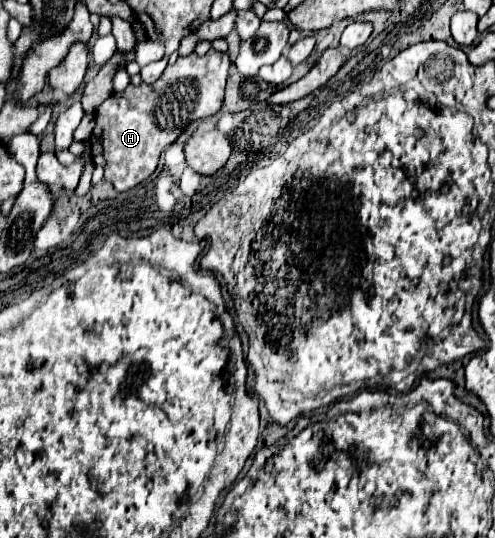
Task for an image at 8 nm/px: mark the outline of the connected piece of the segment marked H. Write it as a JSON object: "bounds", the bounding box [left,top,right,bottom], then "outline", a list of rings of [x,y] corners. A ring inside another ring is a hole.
{"bounds":[91,48,231,192],"outline":[[[213,48],[205,56],[197,56],[195,52],[191,52],[189,56],[179,56],[173,66],[167,66],[155,84],[141,84],[141,86],[129,84],[125,92],[113,92],[111,98],[107,98],[95,110],[95,130],[91,136],[93,160],[95,164],[105,166],[105,178],[113,182],[115,190],[125,192],[149,178],[155,172],[159,156],[165,146],[175,142],[177,136],[193,120],[209,118],[221,110],[229,66],[231,66],[229,52],[217,52]]]}

